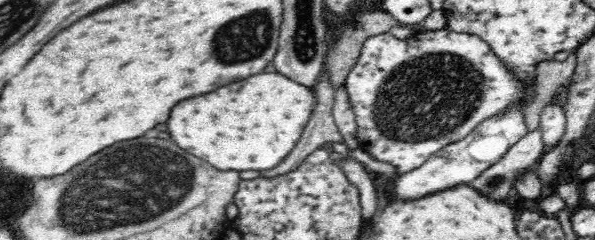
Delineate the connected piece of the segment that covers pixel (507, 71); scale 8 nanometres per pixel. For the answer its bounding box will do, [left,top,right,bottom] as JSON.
[345,27,535,174]

